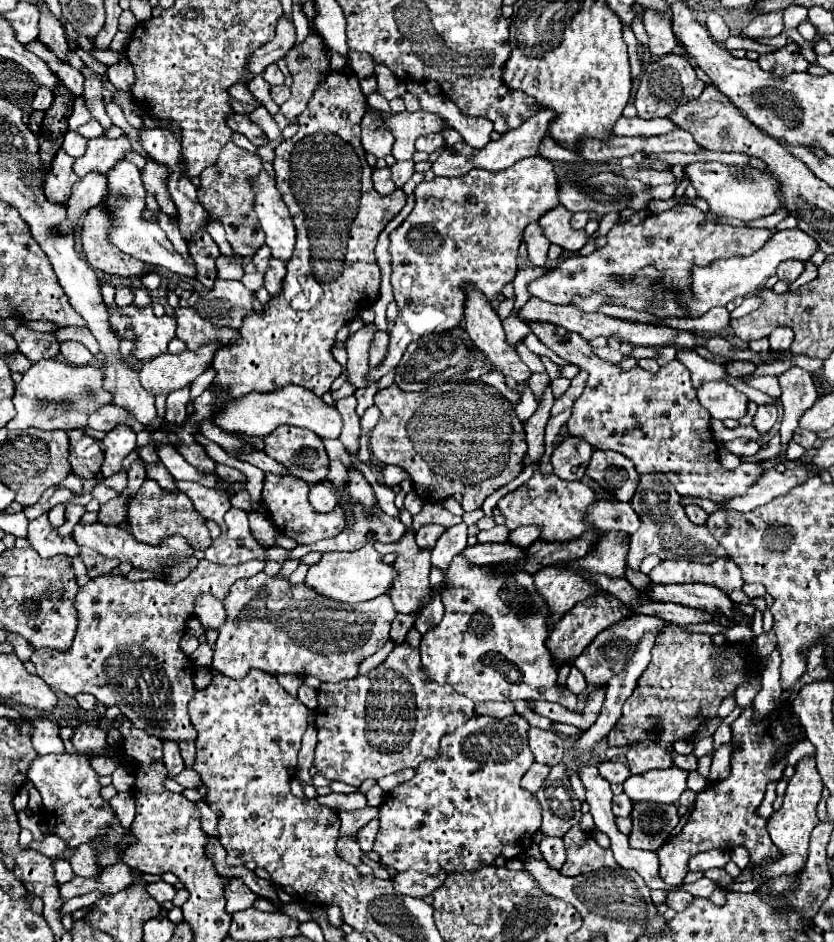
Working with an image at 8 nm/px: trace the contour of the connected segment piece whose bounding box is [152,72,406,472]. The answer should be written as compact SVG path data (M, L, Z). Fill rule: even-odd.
M330 72L330 76L316 88L314 98L308 102L308 108L298 116L298 134L276 146L276 188L282 194L284 204L288 206L296 226L296 248L292 260L286 264L288 274L284 278L284 288L278 296L270 300L262 316L254 312L244 318L240 336L230 348L222 348L214 354L212 368L216 370L216 378L212 382L212 388L194 400L194 412L186 416L184 424L164 422L164 428L160 428L160 432L152 432L152 438L158 444L168 444L168 432L176 434L180 444L174 444L174 448L198 472L214 472L218 466L216 460L208 456L206 448L196 442L196 436L200 424L204 420L212 420L214 412L224 404L224 400L242 398L250 392L274 392L288 384L304 386L314 394L322 396L330 390L330 384L342 374L340 364L330 352L336 332L344 324L358 318L366 308L370 308L370 294L372 306L378 300L380 270L374 258L376 238L380 230L404 208L406 194L398 188L388 196L380 196L372 188L372 168L364 160L366 152L360 144L360 120L364 116L364 102L366 98L358 86L356 76L346 78L342 72Z

